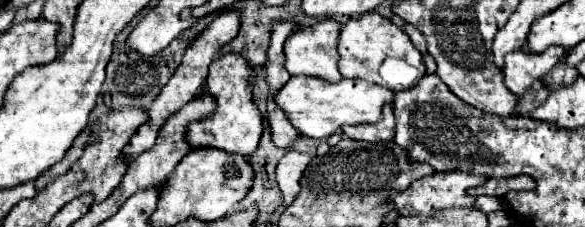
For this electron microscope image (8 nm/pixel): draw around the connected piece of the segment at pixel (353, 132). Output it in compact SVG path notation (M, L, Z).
M384 106L384 120L380 124L348 126L348 128L342 128L342 132L350 140L364 140L364 142L390 142L390 140L394 140L392 106Z

